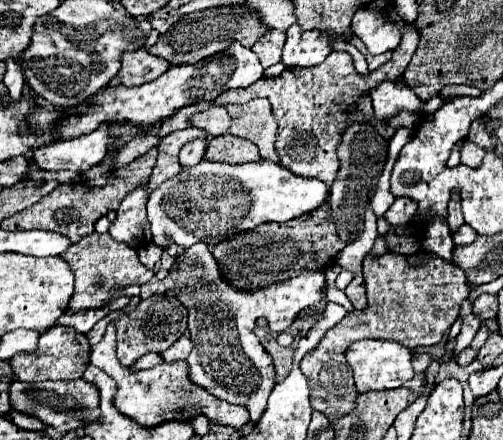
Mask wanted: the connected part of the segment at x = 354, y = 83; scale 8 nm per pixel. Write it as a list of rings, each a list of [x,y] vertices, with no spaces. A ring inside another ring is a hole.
[[[404,25],[402,29],[402,41],[392,51],[392,59],[378,67],[376,71],[370,71],[368,75],[360,75],[354,69],[354,61],[348,53],[332,51],[324,63],[314,67],[290,67],[282,71],[278,77],[264,77],[256,81],[250,87],[244,89],[228,89],[220,93],[216,99],[209,102],[200,102],[198,105],[188,105],[178,109],[172,119],[168,117],[160,125],[160,135],[168,135],[172,129],[186,129],[190,123],[190,115],[202,112],[210,105],[225,106],[226,103],[240,105],[247,103],[248,99],[268,98],[272,103],[274,117],[278,121],[278,135],[276,135],[276,151],[280,157],[280,165],[288,167],[296,175],[304,177],[318,177],[328,187],[332,185],[332,179],[338,171],[338,155],[336,155],[336,143],[340,143],[340,135],[348,123],[354,121],[366,121],[356,113],[356,99],[364,93],[368,93],[372,87],[376,87],[382,81],[392,81],[402,75],[402,71],[408,67],[414,51],[418,47],[418,33],[412,25]]]

